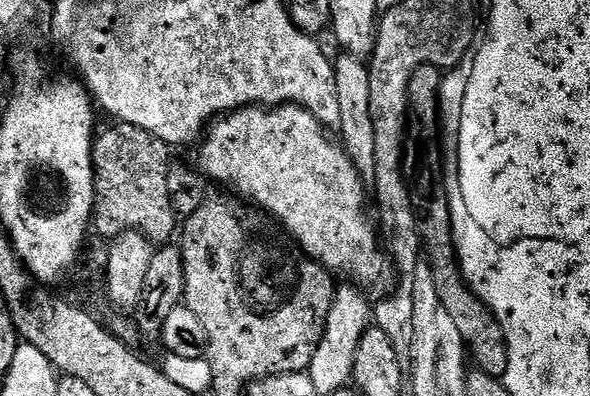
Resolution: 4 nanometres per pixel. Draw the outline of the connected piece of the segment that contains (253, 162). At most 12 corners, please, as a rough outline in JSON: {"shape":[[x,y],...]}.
{"shape":[[242,107],[196,166],[327,271],[392,264],[367,184],[311,111]]}

